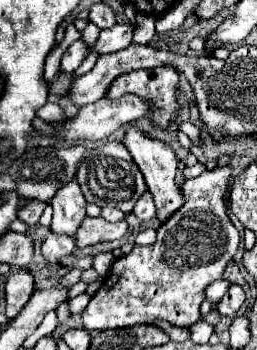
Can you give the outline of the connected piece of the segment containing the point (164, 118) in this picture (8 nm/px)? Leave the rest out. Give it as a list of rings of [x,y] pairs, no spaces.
[[[161,66],[155,70],[135,70],[135,72],[117,76],[107,96],[119,98],[127,92],[133,92],[147,100],[155,100],[155,108],[151,112],[153,122],[161,128],[167,128],[167,124],[175,120],[177,108],[179,108],[175,100],[177,82],[179,82],[179,74],[171,66]]]

